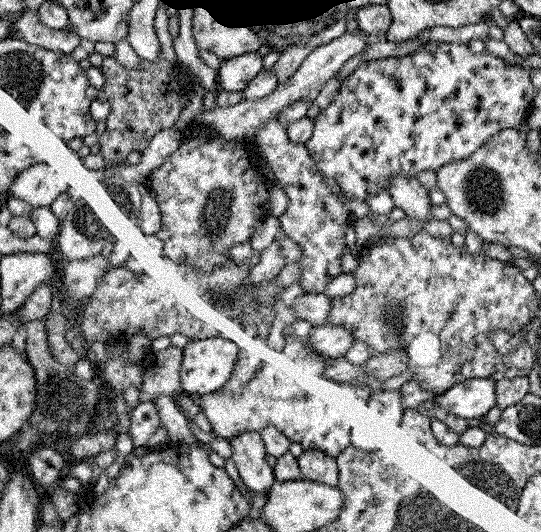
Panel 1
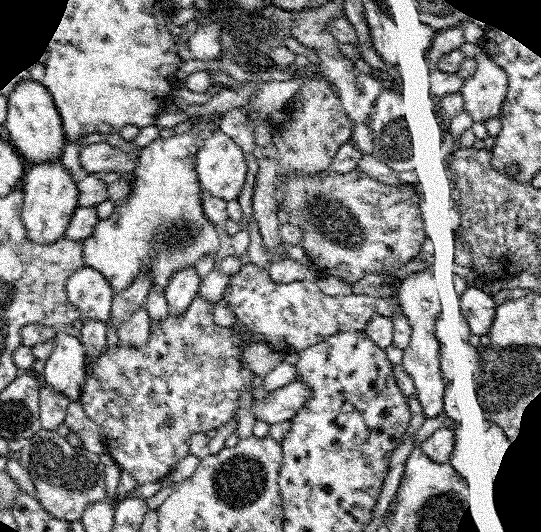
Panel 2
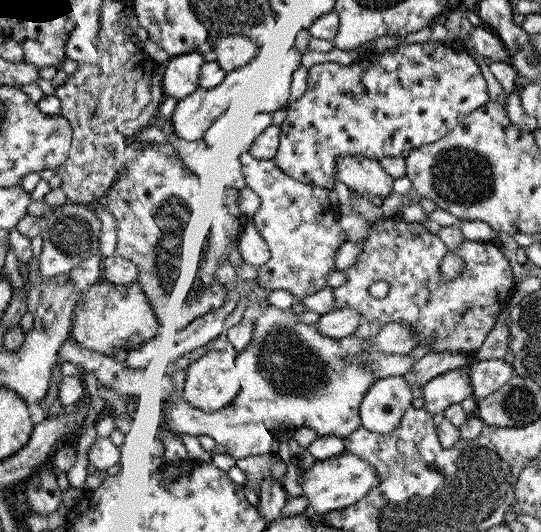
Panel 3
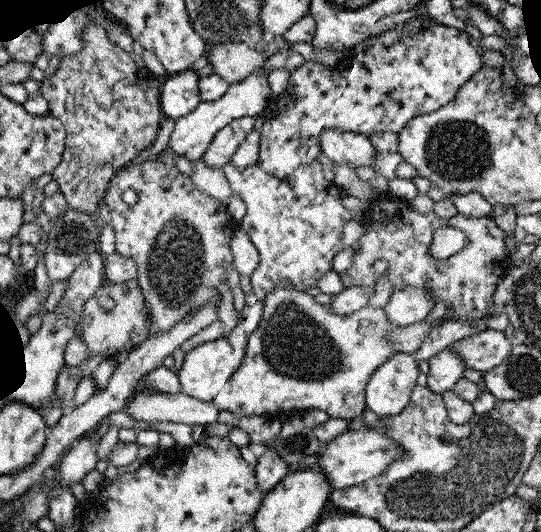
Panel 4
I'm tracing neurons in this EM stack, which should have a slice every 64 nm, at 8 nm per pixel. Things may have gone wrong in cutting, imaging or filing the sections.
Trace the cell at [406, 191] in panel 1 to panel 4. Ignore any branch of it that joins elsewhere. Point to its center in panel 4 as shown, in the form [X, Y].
[340, 147]

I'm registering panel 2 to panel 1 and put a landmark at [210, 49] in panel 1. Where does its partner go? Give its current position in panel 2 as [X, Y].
[512, 302]

